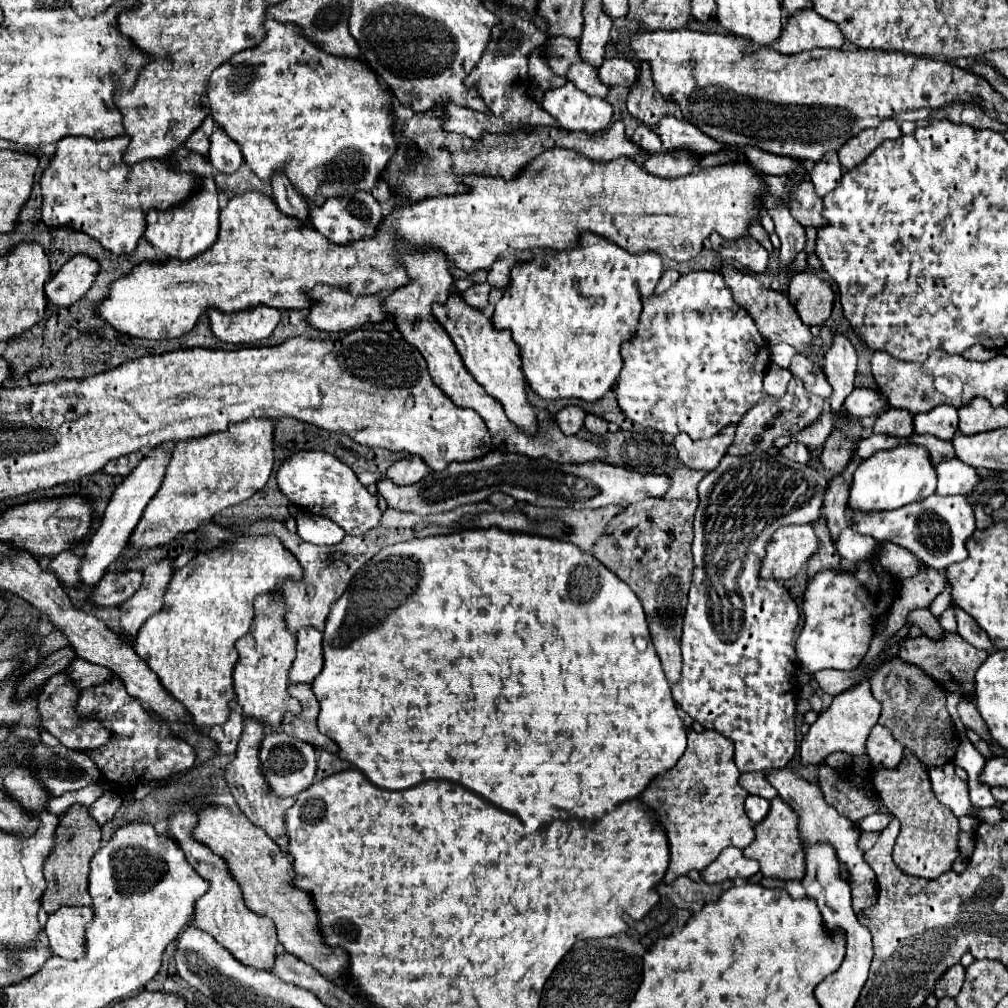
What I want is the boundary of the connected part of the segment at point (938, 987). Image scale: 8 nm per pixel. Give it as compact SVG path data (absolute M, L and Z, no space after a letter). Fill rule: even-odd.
M955 964L953 968L947 968L947 972L935 984L935 996L937 998L943 998L943 996L955 998L961 990L963 980L965 980L965 968L961 964Z

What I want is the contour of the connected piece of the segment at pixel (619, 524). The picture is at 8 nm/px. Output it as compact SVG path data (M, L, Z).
M645 498L637 504L625 506L605 526L603 536L593 544L593 556L611 568L641 600L651 640L661 660L667 680L673 684L681 676L681 624L687 606L687 592L693 578L693 516L697 502Z

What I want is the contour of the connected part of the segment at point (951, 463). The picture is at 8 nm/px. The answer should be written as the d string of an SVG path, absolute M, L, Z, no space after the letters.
M945 460L945 464L935 466L937 472L937 494L947 496L947 494L969 494L973 488L981 482L977 472L963 464L961 460Z

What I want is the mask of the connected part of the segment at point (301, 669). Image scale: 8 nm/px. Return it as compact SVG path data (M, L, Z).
M301 628L297 632L297 658L289 672L293 684L311 684L323 668L323 632Z

